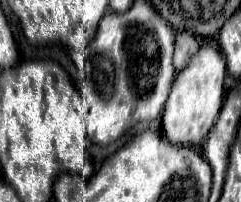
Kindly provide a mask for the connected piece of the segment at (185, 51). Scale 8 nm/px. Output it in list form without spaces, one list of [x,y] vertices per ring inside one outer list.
[[[175,36],[175,56],[173,56],[173,66],[175,66],[175,70],[177,72],[181,72],[187,64],[189,64],[189,60],[191,60],[191,56],[195,54],[199,50],[199,44],[197,44],[197,40],[193,38],[193,36]]]

